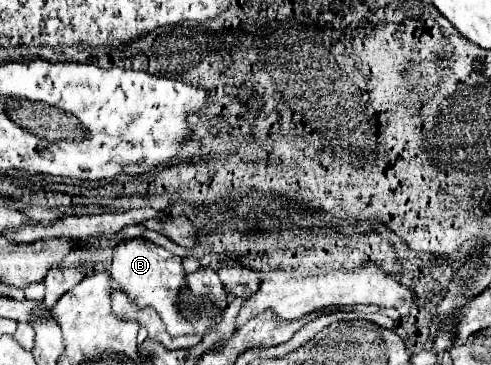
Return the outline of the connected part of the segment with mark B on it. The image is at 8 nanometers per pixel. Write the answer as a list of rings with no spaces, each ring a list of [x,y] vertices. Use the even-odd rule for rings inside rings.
[[[127,238],[117,242],[117,246],[113,248],[111,276],[117,282],[117,286],[137,302],[139,308],[145,306],[155,308],[161,314],[165,330],[171,336],[193,334],[193,326],[179,316],[179,306],[177,306],[179,290],[185,286],[185,270],[181,266],[179,256],[169,254],[163,246],[157,246],[147,238]]]

